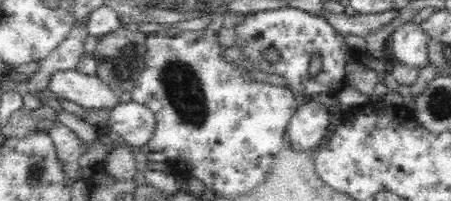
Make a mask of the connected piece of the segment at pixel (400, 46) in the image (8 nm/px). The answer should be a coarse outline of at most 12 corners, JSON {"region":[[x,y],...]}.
{"region":[[400,22],[389,36],[400,60],[428,61],[422,24]]}

